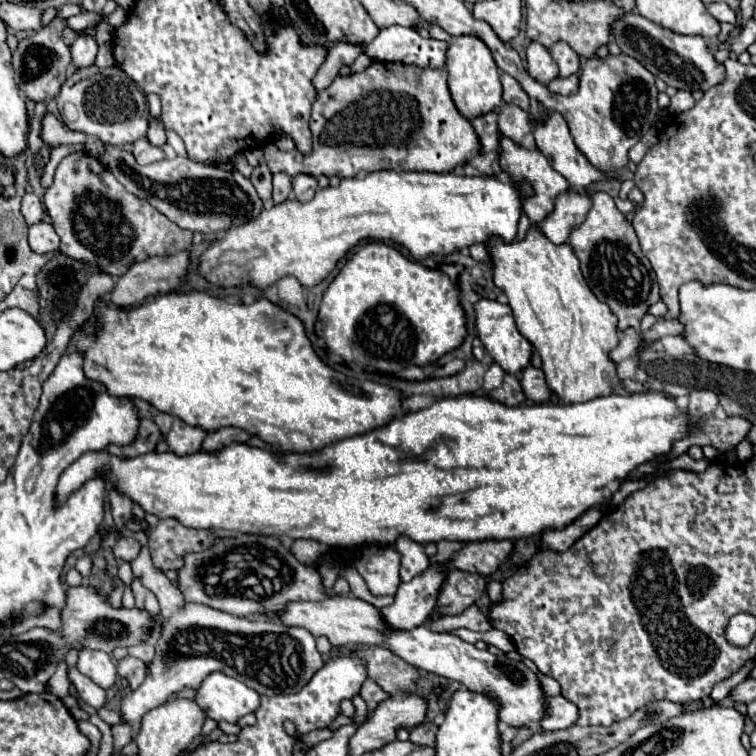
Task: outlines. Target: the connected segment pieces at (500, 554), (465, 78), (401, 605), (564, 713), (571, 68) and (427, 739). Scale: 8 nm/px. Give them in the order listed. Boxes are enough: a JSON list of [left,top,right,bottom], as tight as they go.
[[452,540,514,576],[446,36,502,120],[382,564,448,630],[540,696,578,730],[550,42,580,78],[410,722,438,746]]

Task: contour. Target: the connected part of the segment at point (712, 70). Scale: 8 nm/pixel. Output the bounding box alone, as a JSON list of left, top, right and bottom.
[612,12,726,92]

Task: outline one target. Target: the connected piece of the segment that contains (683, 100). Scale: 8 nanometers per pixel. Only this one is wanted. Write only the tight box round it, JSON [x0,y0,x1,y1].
[670,92,694,112]

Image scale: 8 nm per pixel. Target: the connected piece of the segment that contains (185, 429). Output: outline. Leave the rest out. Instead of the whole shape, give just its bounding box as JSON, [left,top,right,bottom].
[166,418,206,456]

